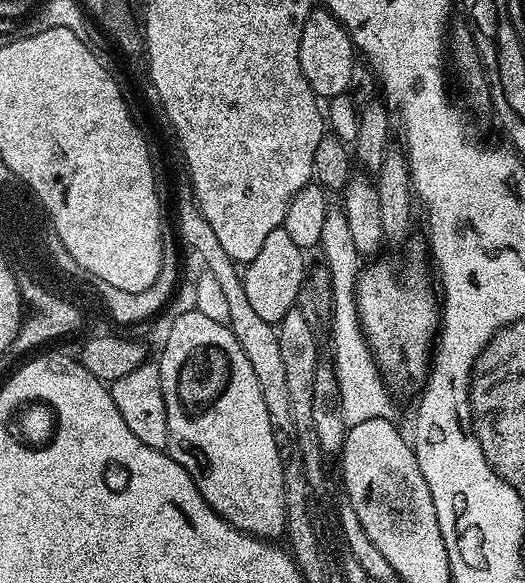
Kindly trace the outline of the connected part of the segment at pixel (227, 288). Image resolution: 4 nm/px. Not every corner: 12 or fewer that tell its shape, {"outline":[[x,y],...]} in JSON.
{"outline":[[206,223],[184,246],[221,285],[229,328],[254,369],[272,425],[293,419],[275,327],[247,301],[237,263]]}

